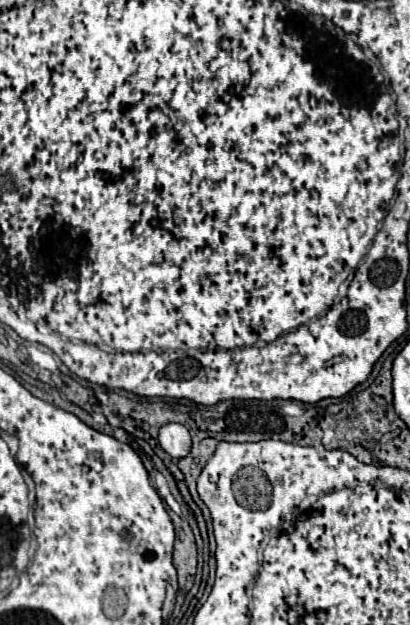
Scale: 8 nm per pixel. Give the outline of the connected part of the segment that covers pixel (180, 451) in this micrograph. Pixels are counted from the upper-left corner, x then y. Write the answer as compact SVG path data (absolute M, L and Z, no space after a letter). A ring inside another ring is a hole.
M175 422L163 424L159 430L159 444L169 456L183 458L191 450L189 430L183 424L175 424Z

